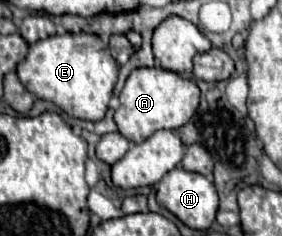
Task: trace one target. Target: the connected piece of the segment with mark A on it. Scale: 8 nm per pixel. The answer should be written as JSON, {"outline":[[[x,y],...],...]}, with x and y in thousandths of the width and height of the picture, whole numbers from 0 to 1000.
{"outline":[[[571,284],[479,292],[443,343],[422,428],[429,445],[408,470],[422,564],[465,606],[500,606],[564,547],[635,547],[656,530],[706,445],[706,369],[635,309],[585,301]]]}

